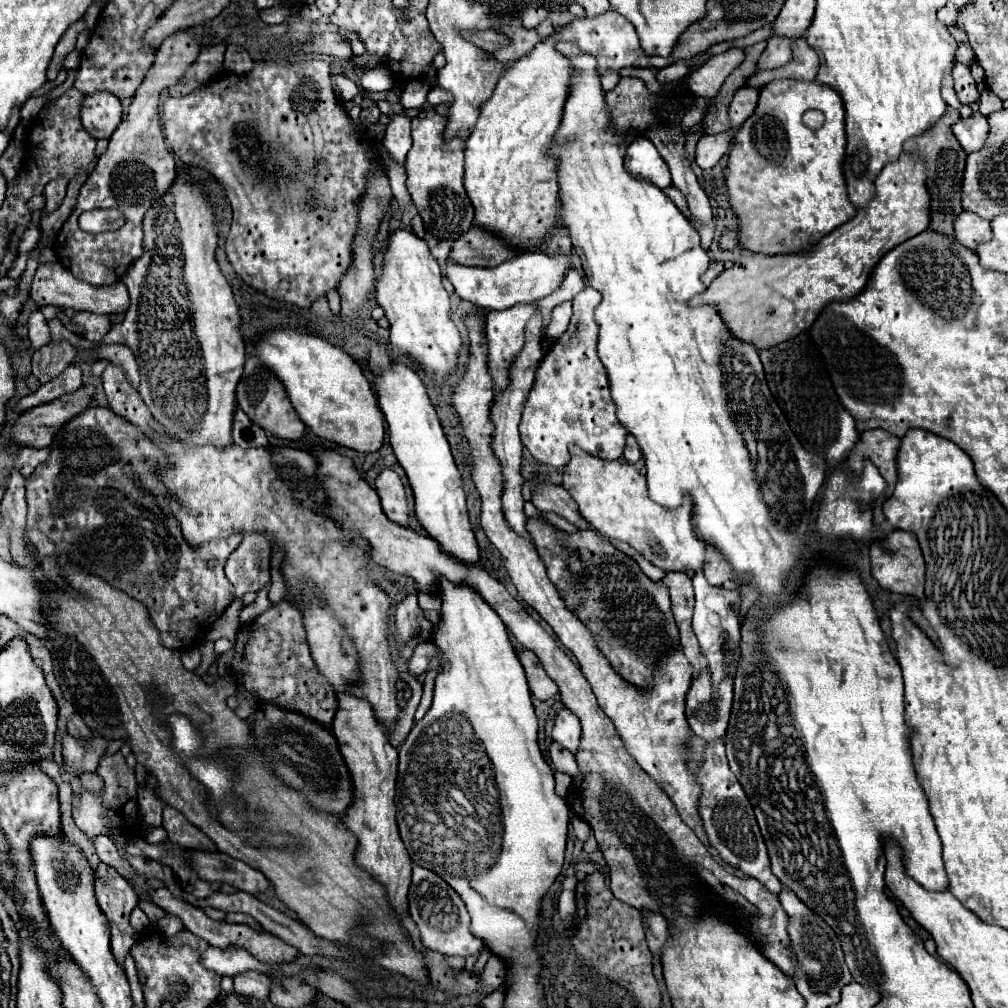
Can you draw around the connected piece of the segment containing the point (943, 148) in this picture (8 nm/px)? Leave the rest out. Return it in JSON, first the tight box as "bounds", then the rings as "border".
{"bounds":[904,107,966,237],"border":[[[946,107],[944,115],[928,129],[928,133],[922,133],[920,137],[912,137],[908,143],[904,143],[904,151],[916,153],[928,165],[928,191],[930,191],[930,197],[932,197],[932,209],[930,209],[932,223],[930,223],[930,229],[940,231],[940,233],[950,235],[950,237],[954,235],[952,223],[962,213],[960,181],[962,181],[962,175],[964,175],[964,163],[966,163],[966,153],[960,147],[954,133],[950,131],[950,127],[958,119],[960,119],[960,113],[952,107]]]}

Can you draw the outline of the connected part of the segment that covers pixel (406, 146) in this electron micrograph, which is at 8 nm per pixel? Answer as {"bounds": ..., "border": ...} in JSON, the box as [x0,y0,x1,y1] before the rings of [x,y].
{"bounds":[382,113,412,163],"border":[[[392,113],[386,125],[386,137],[382,141],[386,149],[390,151],[392,159],[398,163],[404,163],[406,153],[410,151],[412,137],[410,137],[410,119],[406,113]]]}

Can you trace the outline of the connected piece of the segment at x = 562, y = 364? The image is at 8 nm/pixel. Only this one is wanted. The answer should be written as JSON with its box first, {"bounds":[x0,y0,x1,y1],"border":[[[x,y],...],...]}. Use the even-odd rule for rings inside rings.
{"bounds":[520,287,628,469],"border":[[[586,287],[572,303],[574,315],[568,329],[556,339],[536,367],[534,385],[528,393],[520,421],[520,437],[526,449],[534,459],[556,469],[562,469],[570,461],[570,443],[600,459],[620,459],[628,435],[616,417],[608,373],[596,353],[598,325],[594,321],[594,309],[600,303],[600,293]]]}

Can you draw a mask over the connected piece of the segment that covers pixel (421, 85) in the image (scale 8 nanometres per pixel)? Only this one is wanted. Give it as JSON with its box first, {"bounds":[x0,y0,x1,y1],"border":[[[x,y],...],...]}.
{"bounds":[392,81,430,109],"border":[[[410,81],[406,83],[406,89],[402,89],[402,83],[400,83],[400,85],[394,85],[392,91],[396,91],[396,95],[400,97],[400,103],[406,109],[410,109],[410,107],[422,107],[426,103],[430,85],[424,81]]]}

